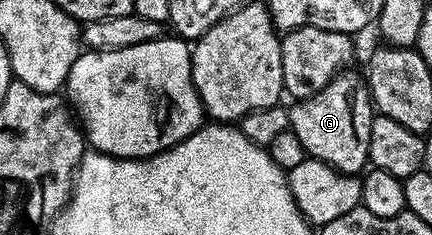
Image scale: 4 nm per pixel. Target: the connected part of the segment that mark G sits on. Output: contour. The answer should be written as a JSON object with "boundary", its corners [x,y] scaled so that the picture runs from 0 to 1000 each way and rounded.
{"boundary":[[[813,302],[787,306],[734,400],[676,438],[664,460],[664,523],[718,677],[752,689],[785,732],[831,740],[854,698],[854,553],[873,481],[847,336]]]}

